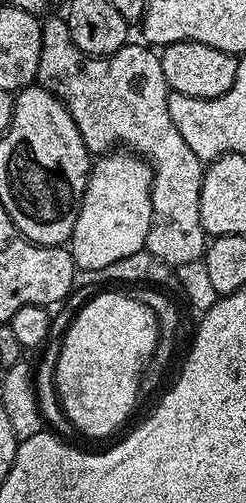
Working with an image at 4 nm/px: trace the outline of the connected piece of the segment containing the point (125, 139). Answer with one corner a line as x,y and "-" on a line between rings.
65,16
50,17
42,21
42,42
40,43
40,63
38,64
37,84
43,89
54,93
59,99
65,103
66,110
72,115
72,119
76,123
76,127
80,131
80,135
84,139
86,149
91,155
105,155
115,147
124,147
120,145
131,145
131,150
139,149
142,161
149,165
151,172
154,173
152,179
152,211
154,212
154,223
148,231
148,239
146,240
145,252
156,255
168,266
177,267
182,264
192,263
193,261
203,260
206,247
208,244
208,234
204,231
204,227
200,223
200,187
202,186
202,175
204,172
204,163
196,155
196,151
192,151
192,147
188,147
188,143
184,143
184,138
180,136
180,131
176,131
176,123
172,123
172,115
168,115
168,99
170,93
164,79
164,67
162,66
161,56
153,48
147,47
145,44
127,43
118,50
113,57
88,57
80,51
80,47
76,47
76,43
72,43
72,35
66,26

